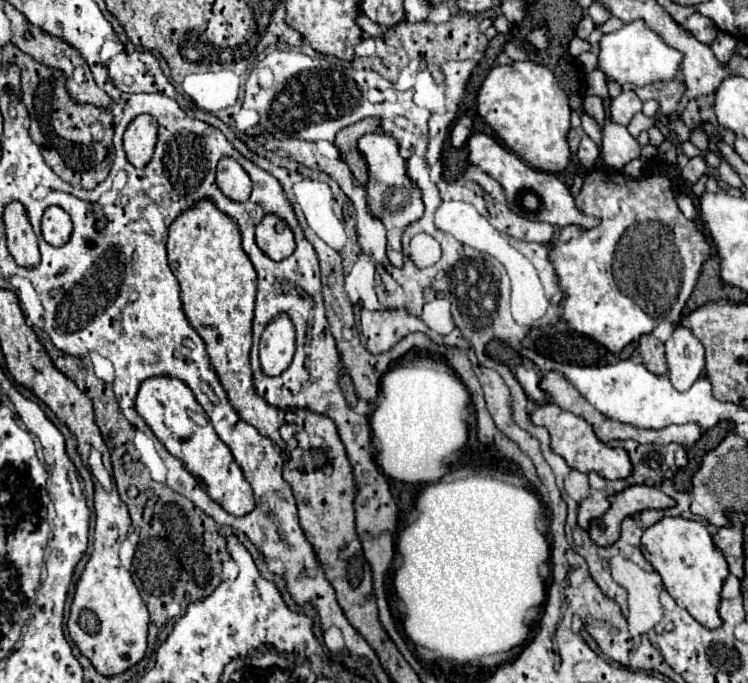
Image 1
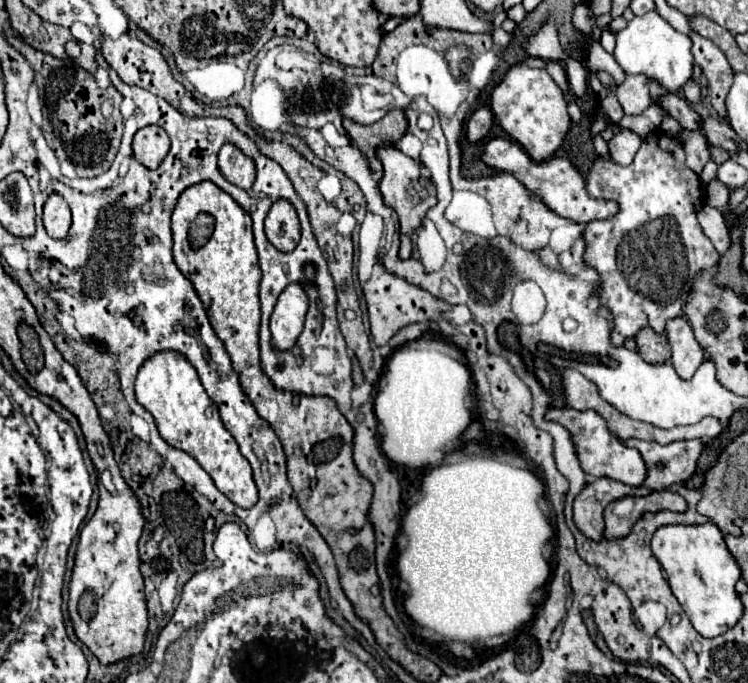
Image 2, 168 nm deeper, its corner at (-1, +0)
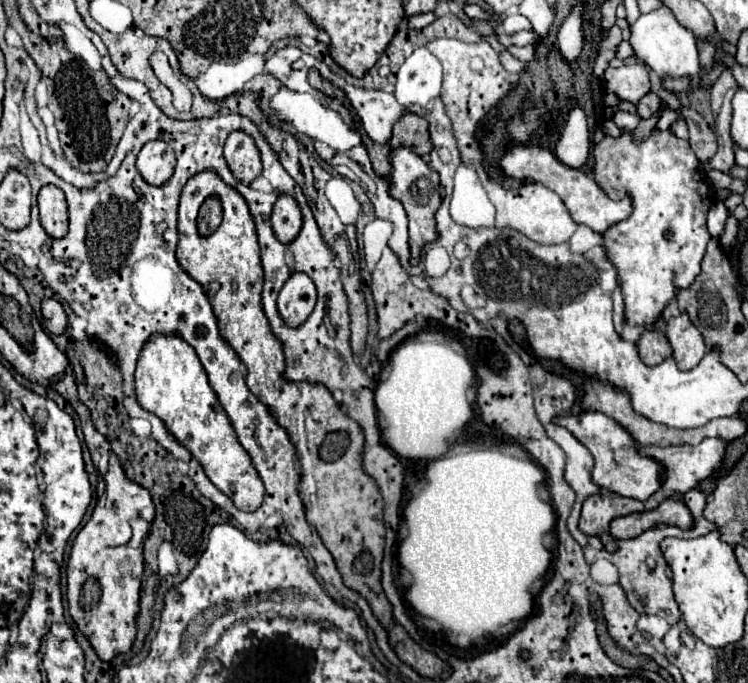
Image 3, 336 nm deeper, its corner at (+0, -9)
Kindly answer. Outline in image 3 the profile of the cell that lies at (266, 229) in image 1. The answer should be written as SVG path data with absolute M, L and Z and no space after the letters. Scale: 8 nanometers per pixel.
M278 195L272 211L272 229L282 243L290 243L302 227L302 211L292 195Z

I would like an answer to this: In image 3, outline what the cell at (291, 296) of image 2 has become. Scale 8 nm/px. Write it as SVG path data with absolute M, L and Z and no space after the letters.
M292 273L284 283L278 295L278 311L290 323L290 327L298 327L304 323L316 303L316 285L306 273Z

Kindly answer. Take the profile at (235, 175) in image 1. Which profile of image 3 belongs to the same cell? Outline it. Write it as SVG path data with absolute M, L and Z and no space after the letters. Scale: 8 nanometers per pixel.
M232 131L224 145L224 157L228 161L230 171L242 181L252 183L262 173L262 161L260 151L254 143L254 139L244 131Z

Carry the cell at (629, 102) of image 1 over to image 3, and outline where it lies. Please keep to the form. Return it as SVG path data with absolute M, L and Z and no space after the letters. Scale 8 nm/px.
M632 63L624 67L608 67L604 73L604 83L610 91L614 91L620 99L630 103L638 103L638 99L650 93L650 79L648 69L642 63Z

